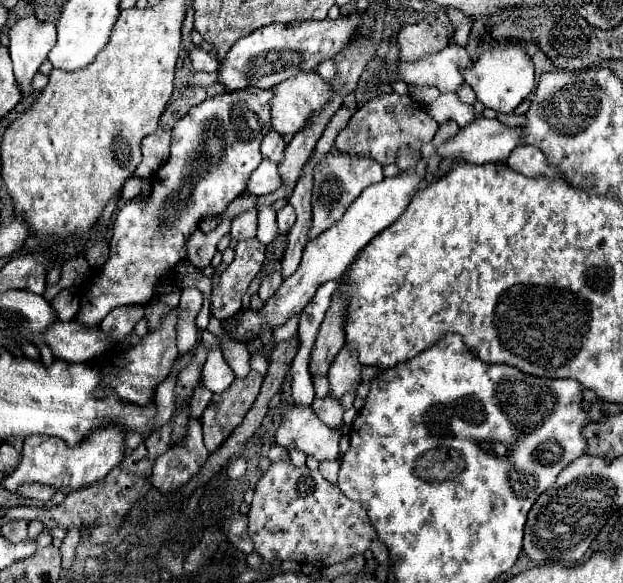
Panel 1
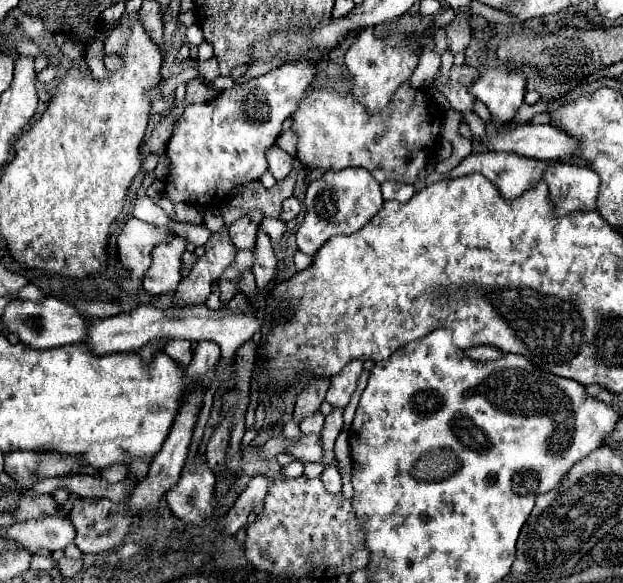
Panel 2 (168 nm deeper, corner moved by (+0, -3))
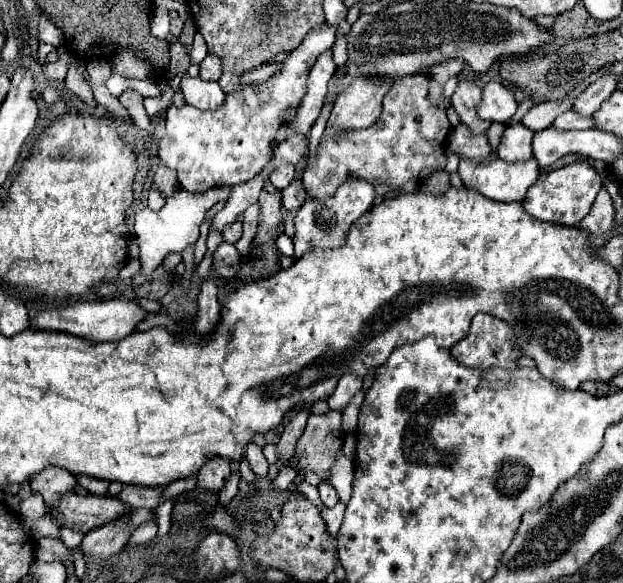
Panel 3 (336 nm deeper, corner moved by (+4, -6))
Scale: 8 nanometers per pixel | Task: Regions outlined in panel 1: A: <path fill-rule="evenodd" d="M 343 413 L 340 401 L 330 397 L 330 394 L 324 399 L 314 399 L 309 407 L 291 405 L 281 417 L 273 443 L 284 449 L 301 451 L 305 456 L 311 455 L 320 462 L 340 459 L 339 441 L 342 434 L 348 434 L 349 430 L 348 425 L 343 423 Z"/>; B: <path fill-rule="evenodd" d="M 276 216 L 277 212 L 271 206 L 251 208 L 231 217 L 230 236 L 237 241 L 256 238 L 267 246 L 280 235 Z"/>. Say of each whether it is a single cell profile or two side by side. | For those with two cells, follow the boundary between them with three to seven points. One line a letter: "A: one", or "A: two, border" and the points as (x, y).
A: two, border (310, 405), (314, 413), (325, 424), (337, 428), (342, 433)
B: two, border (258, 209), (257, 223), (256, 237)

